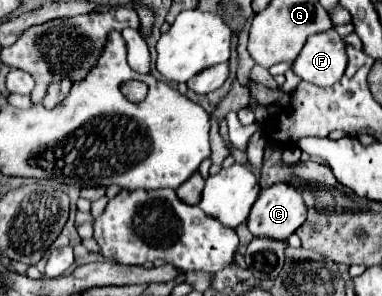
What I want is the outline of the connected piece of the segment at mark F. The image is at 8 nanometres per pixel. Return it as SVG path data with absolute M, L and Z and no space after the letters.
M335 30L309 36L293 62L293 72L317 86L333 86L347 68L345 42Z

